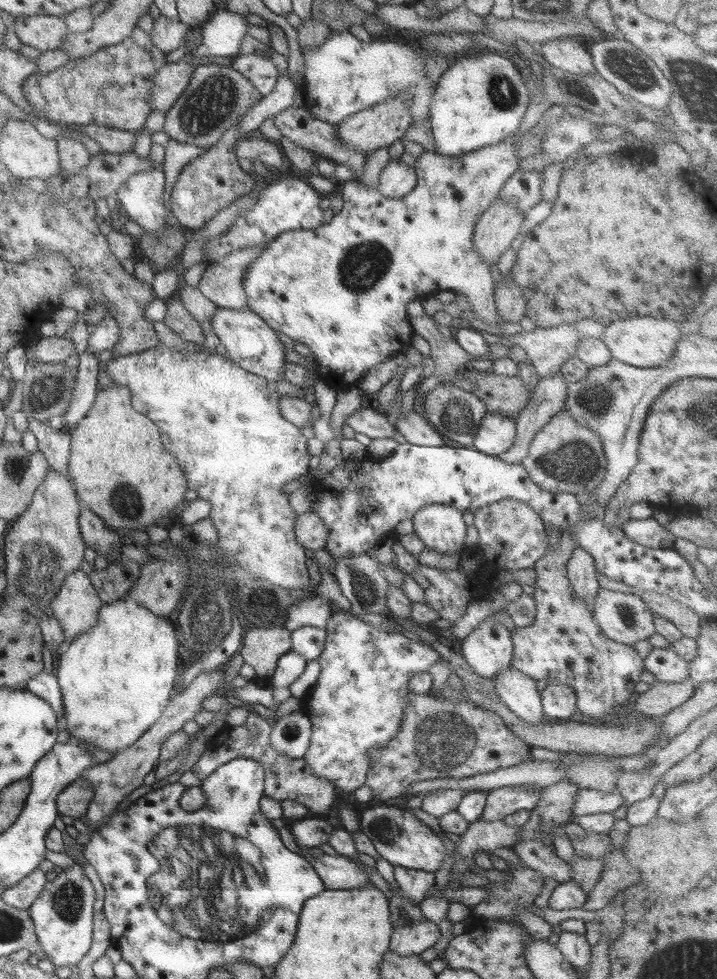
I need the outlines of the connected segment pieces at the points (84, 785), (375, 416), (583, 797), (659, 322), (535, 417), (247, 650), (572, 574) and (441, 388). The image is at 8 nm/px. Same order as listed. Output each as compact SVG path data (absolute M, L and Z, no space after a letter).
M78 777L56 797L56 808L59 816L71 816L79 819L86 815L93 796L92 787L84 779Z
M370 402L358 411L352 412L345 418L345 423L350 425L355 432L365 434L368 438L393 438L395 425L388 422L388 416L379 413L375 405Z
M578 789L572 812L575 816L613 813L626 805L619 792L603 793L594 789Z
M631 316L612 321L601 338L610 349L614 359L636 368L656 368L662 366L675 351L675 344L681 339L679 321L666 317Z
M561 372L539 379L530 402L514 418L517 424L514 444L498 457L510 464L521 464L536 433L556 413L565 411L567 383Z
M283 625L246 627L238 653L256 671L256 677L271 678L280 658L291 651L291 631Z
M578 546L571 552L565 568L570 579L570 588L576 594L576 598L586 606L592 607L594 598L601 588L593 556Z
M440 383L436 386L424 401L425 413L422 414L427 421L443 436L444 439L454 440L464 448L473 448L473 440L476 431L485 414L489 413L485 402L473 393L466 392L458 386L450 386L448 383Z

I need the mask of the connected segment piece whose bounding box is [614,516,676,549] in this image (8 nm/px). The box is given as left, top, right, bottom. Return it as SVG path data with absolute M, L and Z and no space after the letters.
M652 516L649 519L629 519L626 522L618 519L614 526L621 528L628 538L650 548L672 549L676 540L676 537Z

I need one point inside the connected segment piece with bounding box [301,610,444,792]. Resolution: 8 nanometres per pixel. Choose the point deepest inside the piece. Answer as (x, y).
(357, 703)

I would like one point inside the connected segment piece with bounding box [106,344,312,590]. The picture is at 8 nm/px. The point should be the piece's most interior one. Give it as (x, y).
(223, 424)

